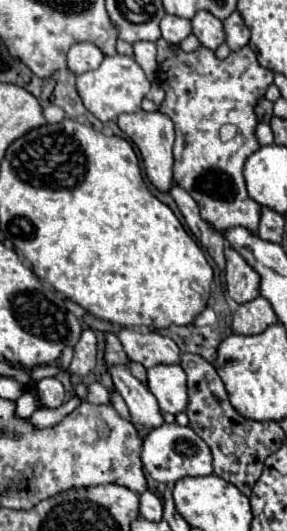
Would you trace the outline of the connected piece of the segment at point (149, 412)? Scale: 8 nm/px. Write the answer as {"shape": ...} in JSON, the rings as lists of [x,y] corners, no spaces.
{"shape":[[[113,366],[113,368],[109,368],[109,374],[113,378],[115,390],[123,396],[123,400],[129,408],[131,422],[135,424],[139,436],[145,438],[151,430],[165,424],[157,398],[149,392],[149,388],[145,384],[141,384],[137,378],[133,378],[125,366]]]}

